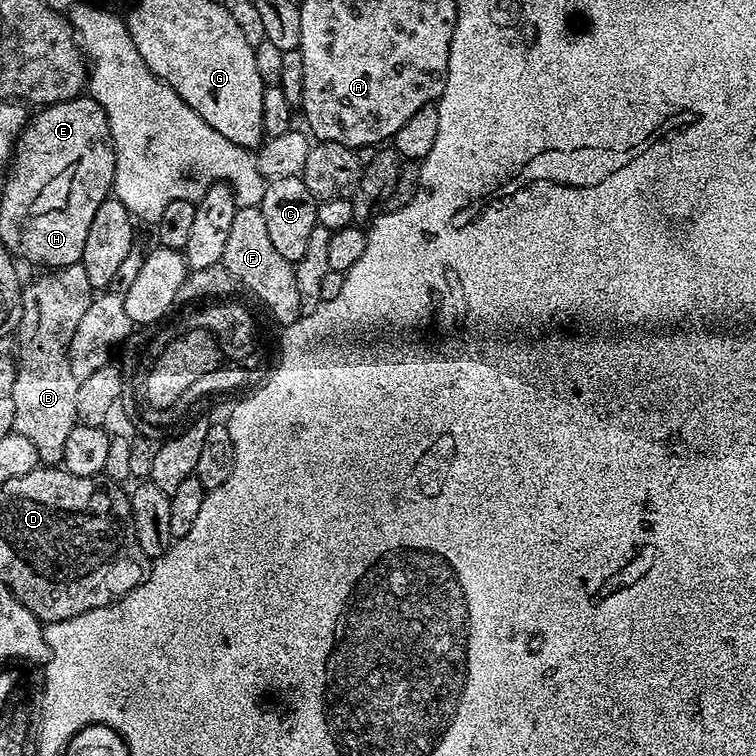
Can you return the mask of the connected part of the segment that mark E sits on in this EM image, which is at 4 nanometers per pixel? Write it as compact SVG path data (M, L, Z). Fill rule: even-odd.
M81 94L73 100L64 100L61 104L50 104L39 109L36 117L25 123L19 140L23 144L32 144L32 156L42 156L48 162L64 164L62 172L56 178L56 186L61 190L58 198L66 198L70 176L68 172L88 172L88 186L111 189L116 173L116 149L112 146L112 135L108 129L108 119L102 106L91 95Z

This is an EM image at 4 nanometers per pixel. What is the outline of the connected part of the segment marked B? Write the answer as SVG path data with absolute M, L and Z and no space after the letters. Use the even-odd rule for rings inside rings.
M71 264L65 268L48 270L37 280L23 285L20 293L22 314L14 333L16 349L16 377L11 396L14 398L14 430L19 436L30 438L36 451L37 461L44 466L56 466L63 461L66 450L66 438L70 430L78 423L76 418L76 399L78 398L78 382L74 374L70 374L68 347L74 338L74 330L78 330L78 322L82 322L82 314L90 306L94 298L94 290L90 286L90 278L86 278L84 265Z

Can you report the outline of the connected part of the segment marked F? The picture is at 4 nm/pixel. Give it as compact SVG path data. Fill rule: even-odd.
M258 206L237 207L234 222L230 225L230 234L226 237L226 250L222 263L236 280L237 285L244 287L245 284L268 307L269 314L280 323L280 326L287 326L300 319L302 313L293 261L282 258L282 254L278 254L278 249L270 242L270 234L266 231L266 218L262 218L262 210Z

